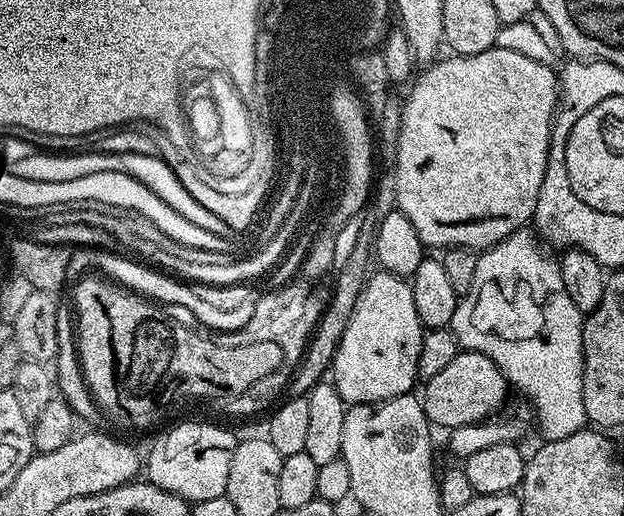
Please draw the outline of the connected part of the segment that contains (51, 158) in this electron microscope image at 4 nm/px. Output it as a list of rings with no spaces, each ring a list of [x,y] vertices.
[[[93,151],[90,154],[74,154],[73,156],[63,156],[53,152],[40,152],[33,155],[32,159],[21,163],[18,171],[22,178],[30,178],[38,182],[70,182],[70,178],[87,178],[90,174],[99,174],[105,170],[118,170],[118,174],[130,174],[130,178],[138,178],[138,182],[143,182],[166,202],[169,213],[186,218],[192,226],[202,226],[205,230],[210,230],[213,234],[231,241],[234,231],[226,222],[218,218],[217,214],[212,214],[206,206],[202,206],[189,193],[182,182],[178,180],[178,175],[166,164],[166,162],[156,154],[148,153],[104,153]]]

